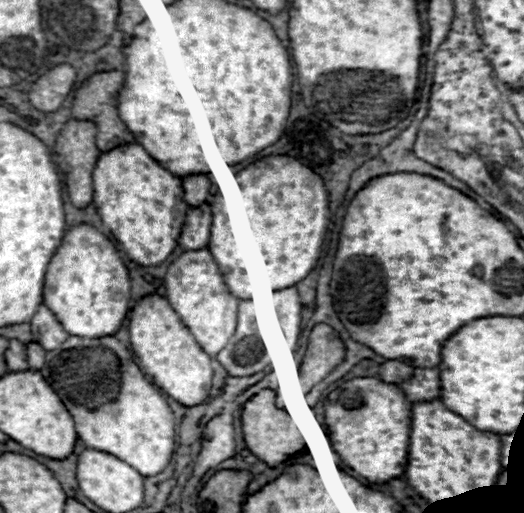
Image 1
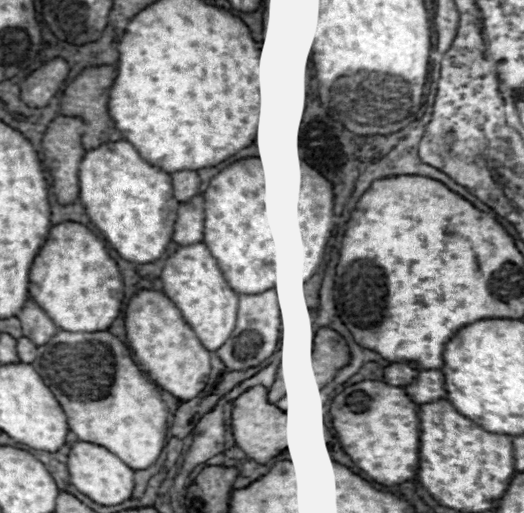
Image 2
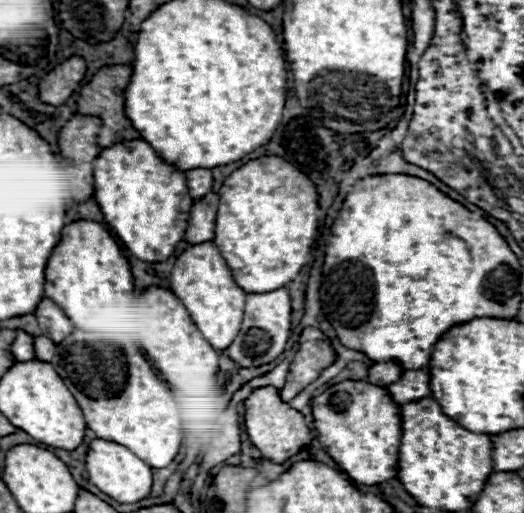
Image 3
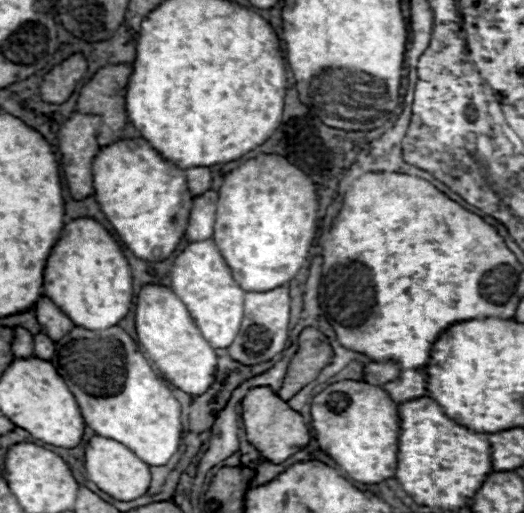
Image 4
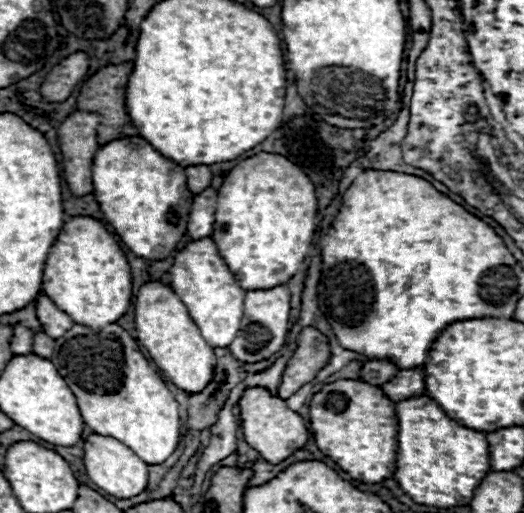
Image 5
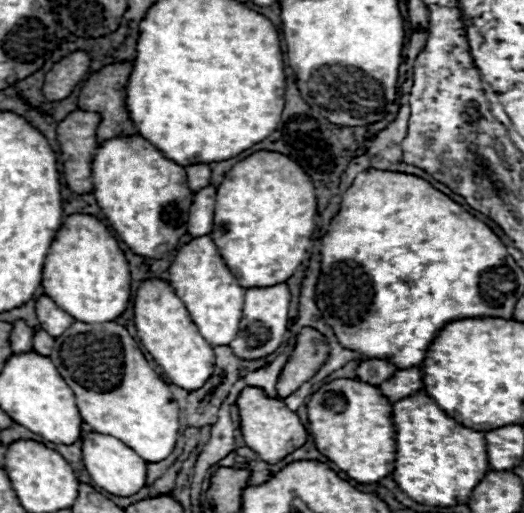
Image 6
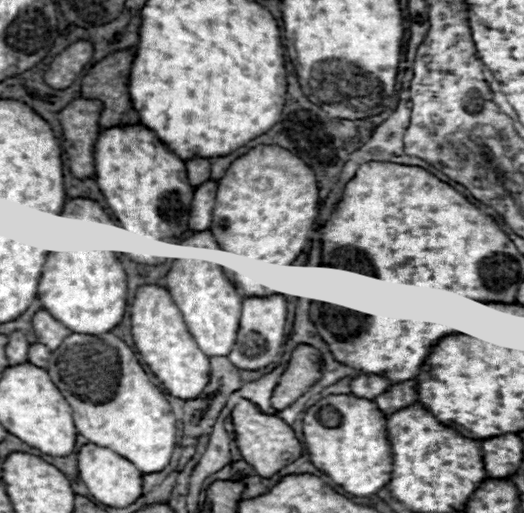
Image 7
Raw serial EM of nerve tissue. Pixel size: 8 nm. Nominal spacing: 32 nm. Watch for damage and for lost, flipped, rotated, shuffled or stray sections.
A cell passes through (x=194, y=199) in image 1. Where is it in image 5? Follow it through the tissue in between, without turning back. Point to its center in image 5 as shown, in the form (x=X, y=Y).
(x=199, y=178)

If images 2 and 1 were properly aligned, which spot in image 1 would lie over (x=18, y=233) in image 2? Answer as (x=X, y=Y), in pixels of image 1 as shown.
(x=32, y=234)

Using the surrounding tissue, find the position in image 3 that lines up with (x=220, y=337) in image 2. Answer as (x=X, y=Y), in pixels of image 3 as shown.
(x=227, y=337)

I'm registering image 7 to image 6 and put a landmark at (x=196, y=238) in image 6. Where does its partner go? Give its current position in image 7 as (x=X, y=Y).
(x=197, y=235)

